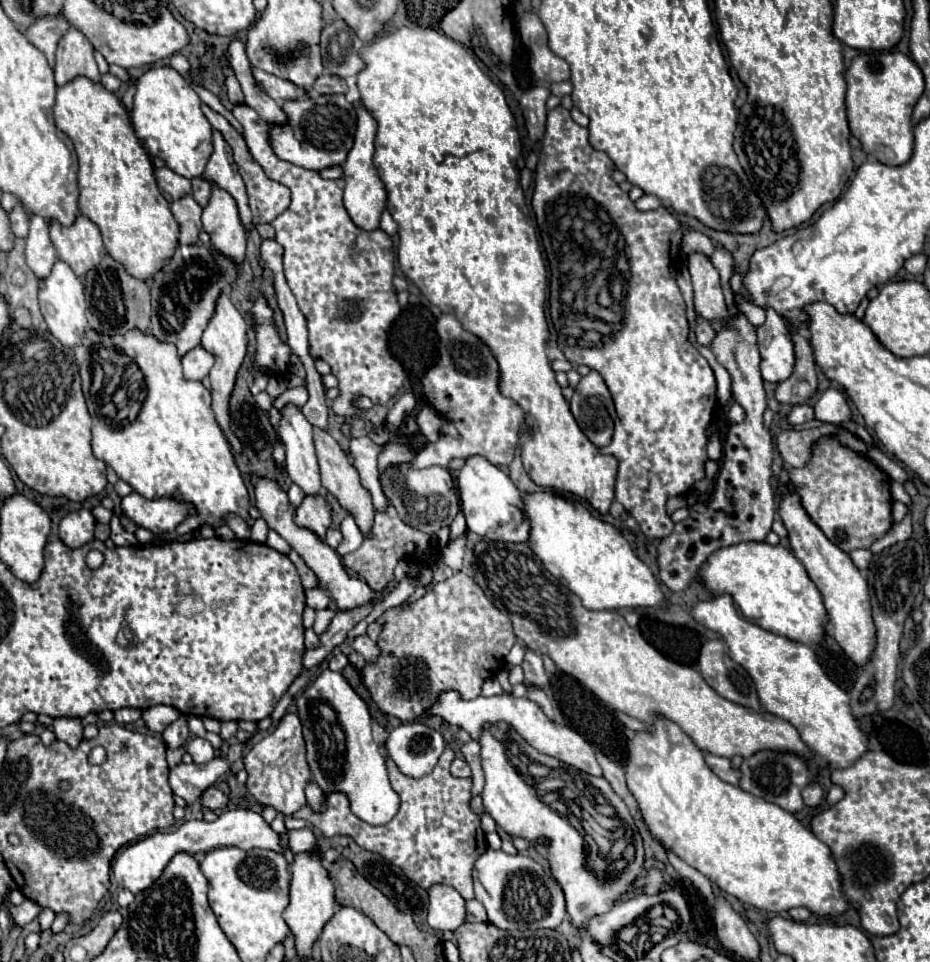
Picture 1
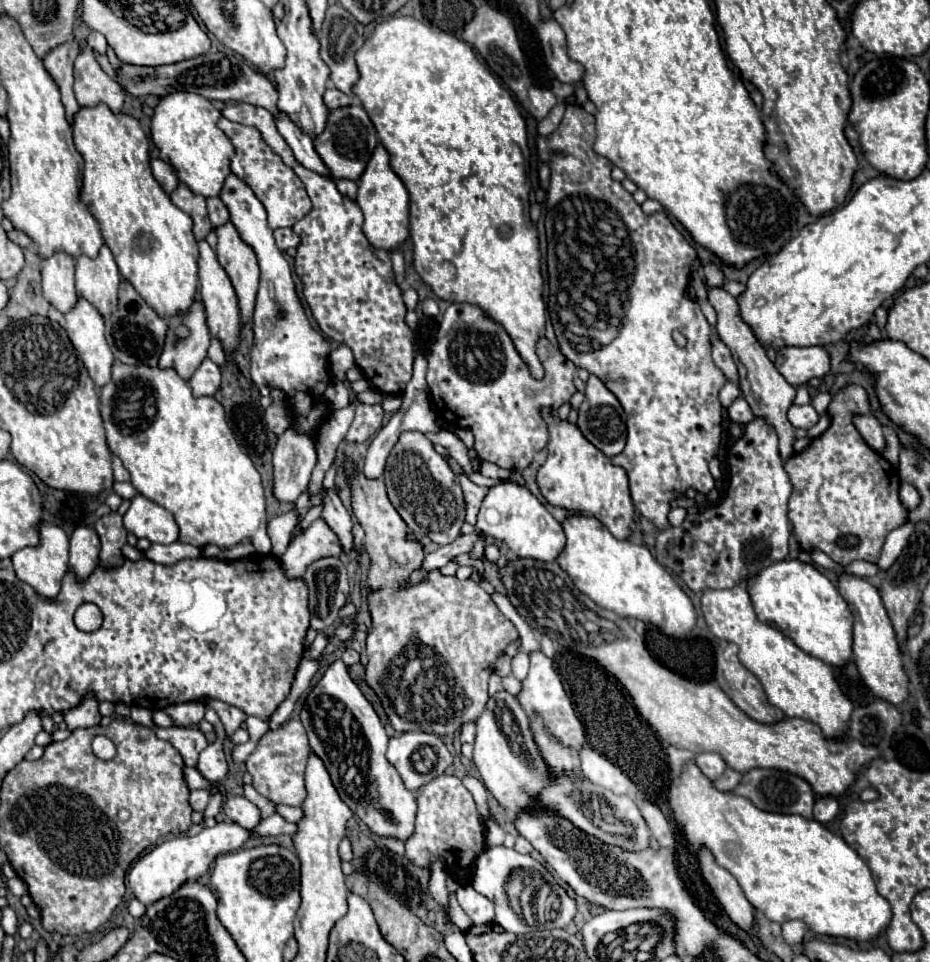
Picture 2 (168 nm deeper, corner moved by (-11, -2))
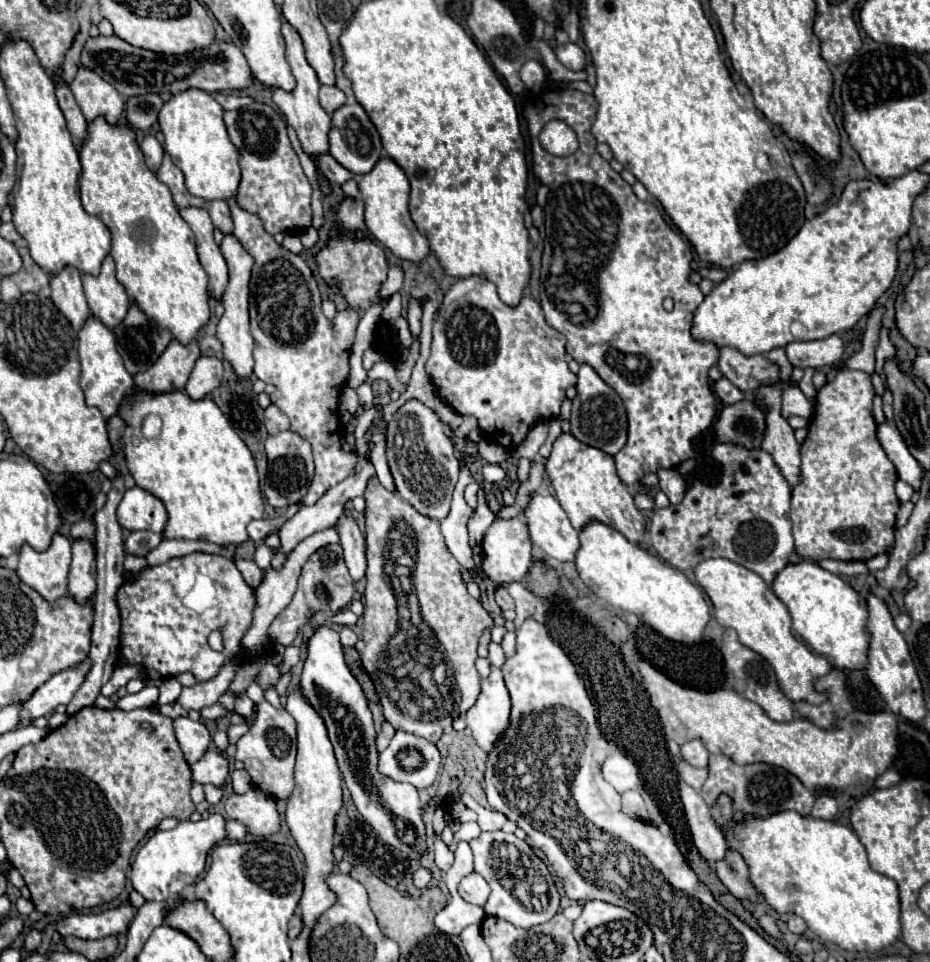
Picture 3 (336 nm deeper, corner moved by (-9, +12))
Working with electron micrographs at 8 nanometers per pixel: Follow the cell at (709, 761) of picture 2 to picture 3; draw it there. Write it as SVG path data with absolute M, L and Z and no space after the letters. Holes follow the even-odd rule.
M690 741L680 747L678 759L690 763L692 767L706 767L708 765L708 751L700 741Z

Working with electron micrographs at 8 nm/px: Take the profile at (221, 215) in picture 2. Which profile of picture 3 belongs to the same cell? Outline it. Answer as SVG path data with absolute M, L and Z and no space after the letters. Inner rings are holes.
M212 201L208 205L208 211L210 211L214 227L220 229L224 235L230 235L232 229L234 229L234 223L232 223L232 215L230 215L228 203L226 201Z

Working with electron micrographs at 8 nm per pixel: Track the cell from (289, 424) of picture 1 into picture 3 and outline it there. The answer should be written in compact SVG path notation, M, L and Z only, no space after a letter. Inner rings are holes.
M342 515L336 523L336 531L340 535L340 545L344 549L344 561L354 581L360 581L366 575L366 543L360 533L356 521L350 515Z

